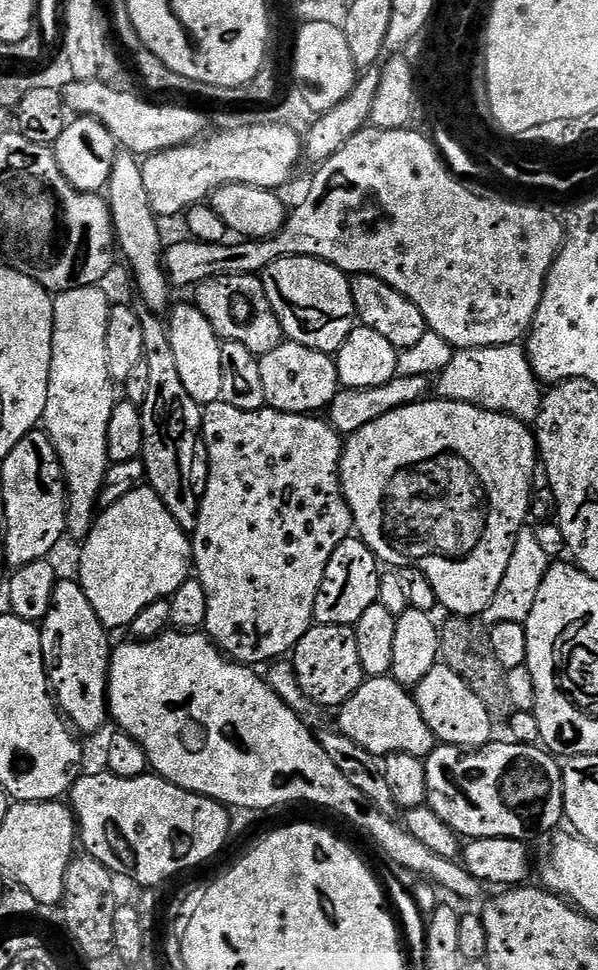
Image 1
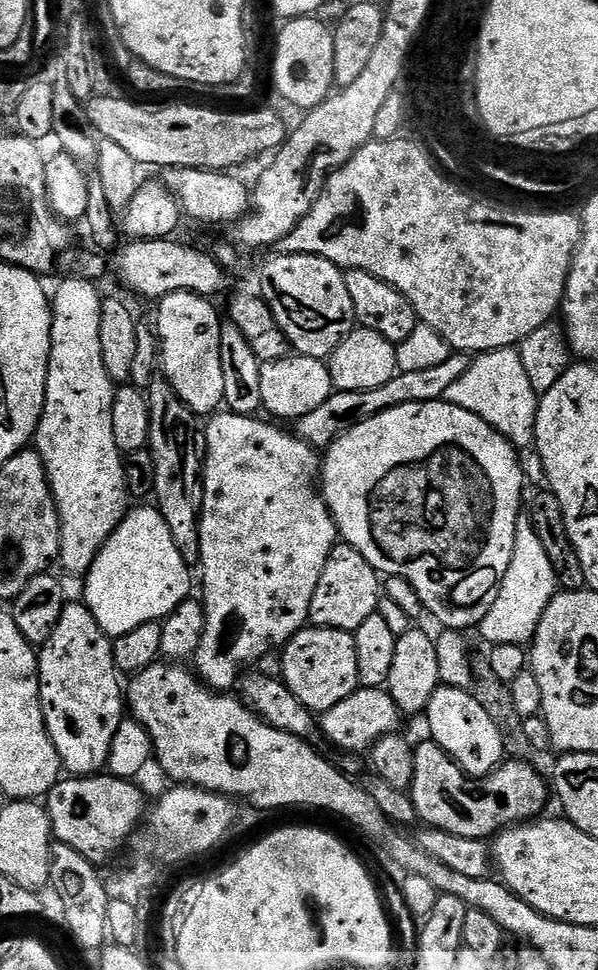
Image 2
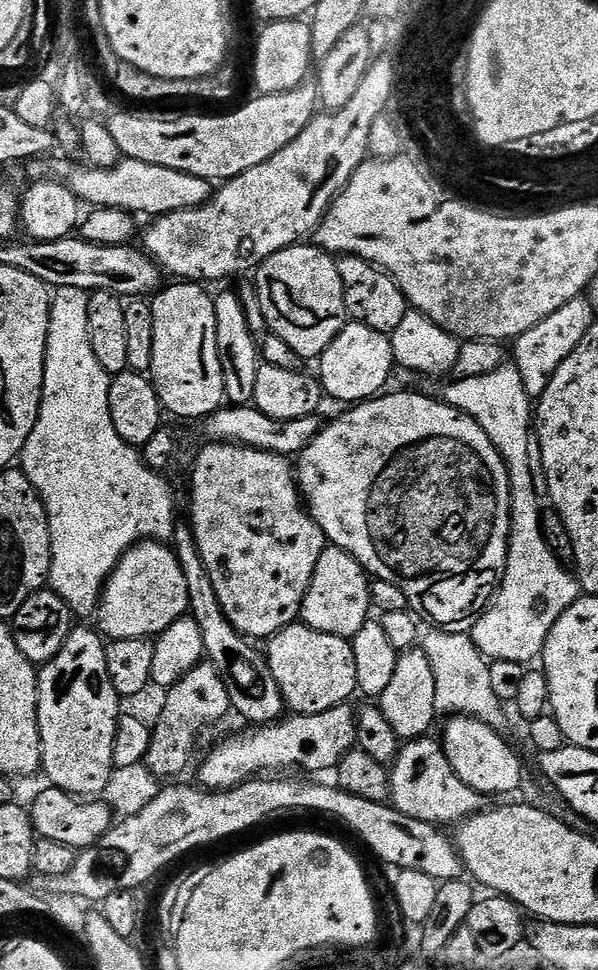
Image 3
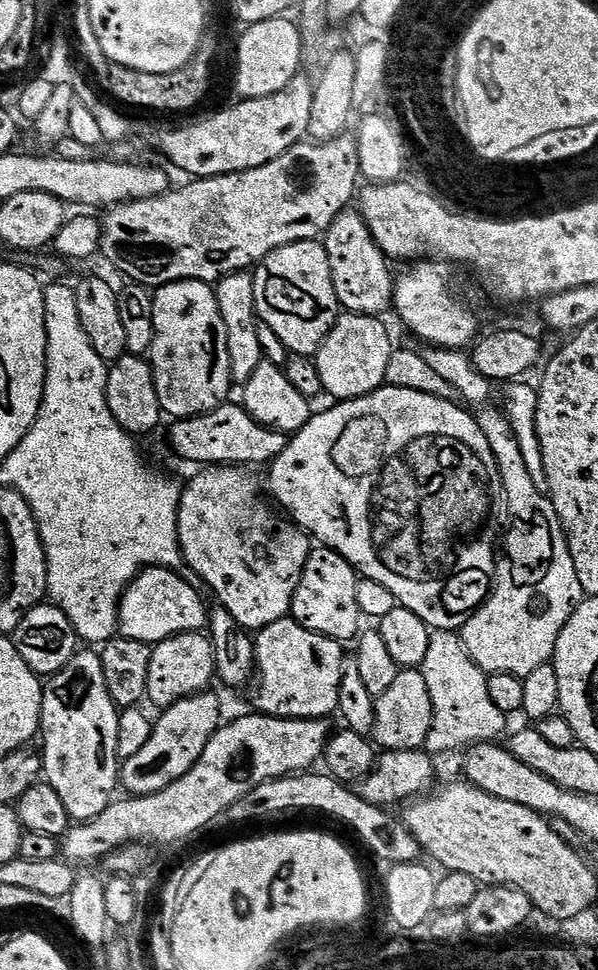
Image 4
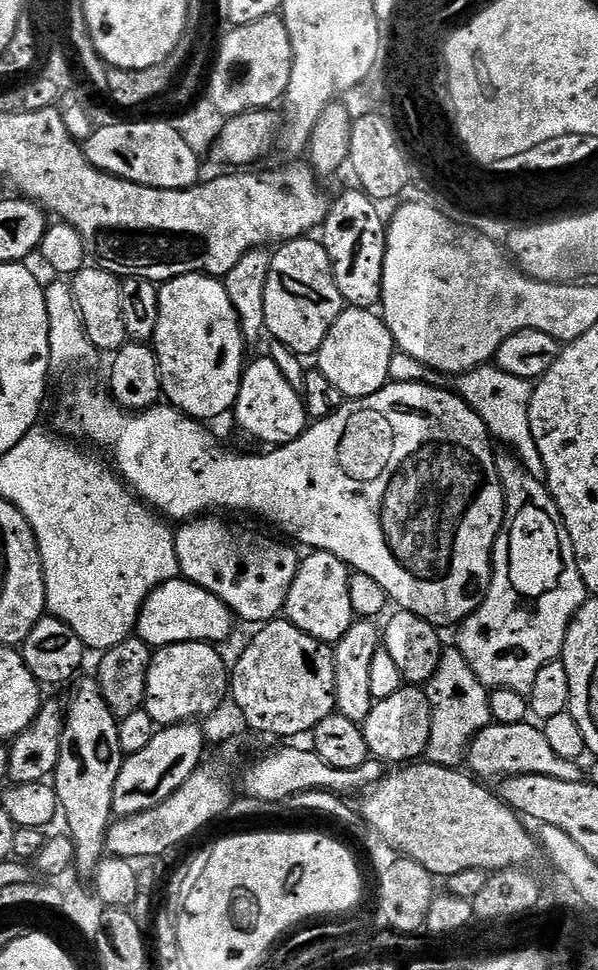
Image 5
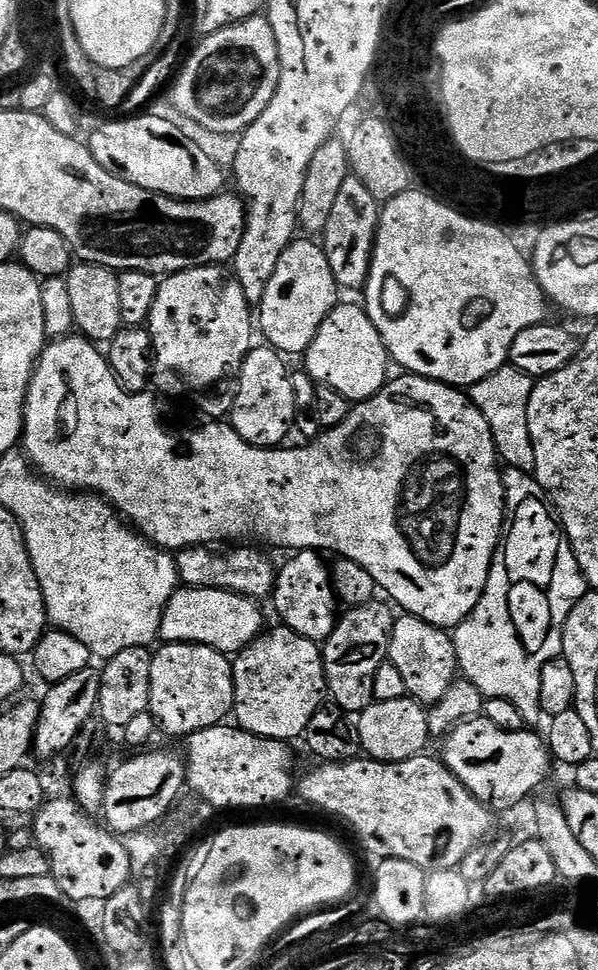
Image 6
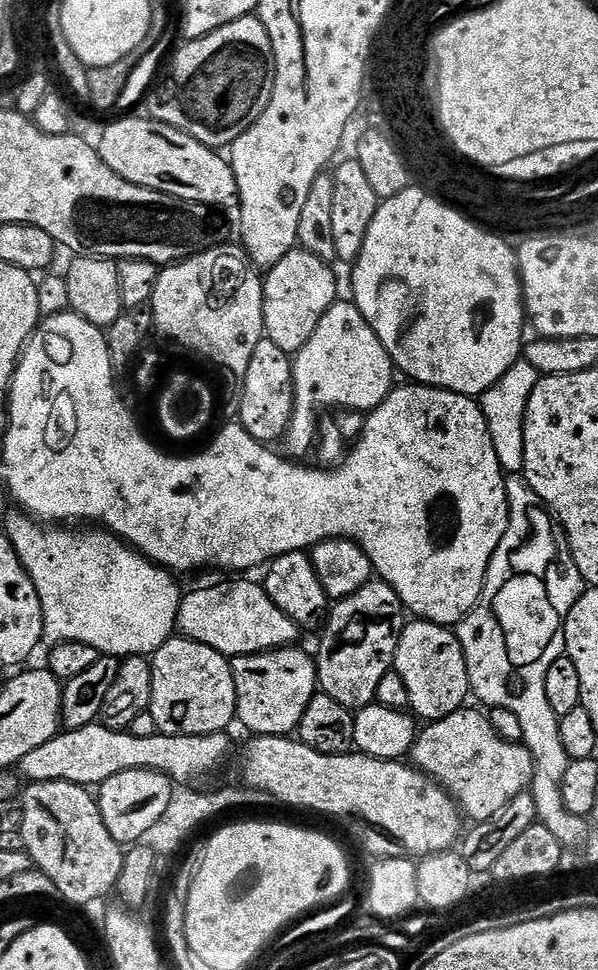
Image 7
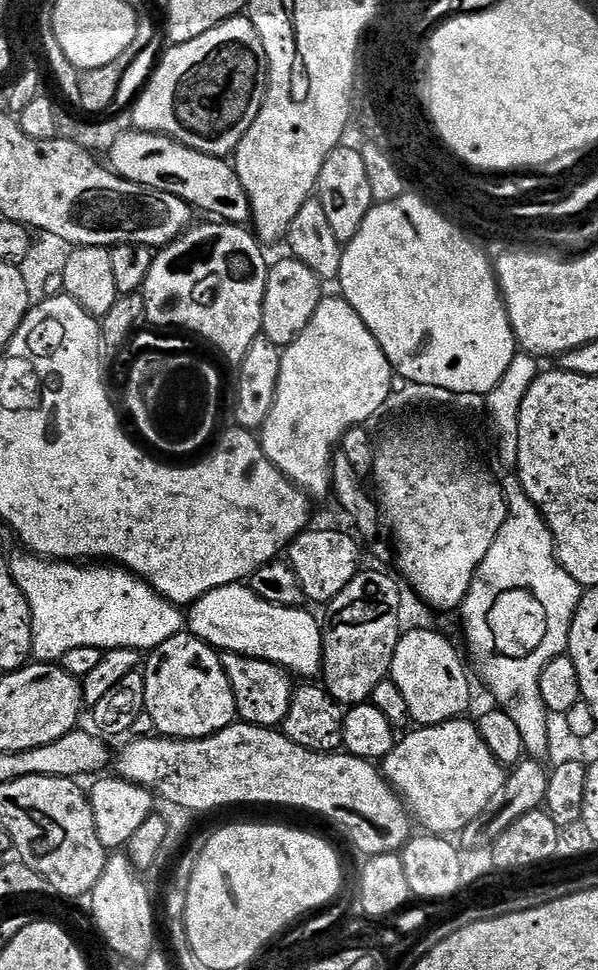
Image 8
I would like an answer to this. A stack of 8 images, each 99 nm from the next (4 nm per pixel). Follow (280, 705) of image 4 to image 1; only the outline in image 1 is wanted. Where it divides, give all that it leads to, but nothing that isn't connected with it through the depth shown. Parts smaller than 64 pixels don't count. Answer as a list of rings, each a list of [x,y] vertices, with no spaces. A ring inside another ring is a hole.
[[[316,624],[296,643],[290,653],[290,663],[302,694],[313,705],[339,709],[364,685],[365,674],[362,660],[358,658],[358,638],[352,626]]]

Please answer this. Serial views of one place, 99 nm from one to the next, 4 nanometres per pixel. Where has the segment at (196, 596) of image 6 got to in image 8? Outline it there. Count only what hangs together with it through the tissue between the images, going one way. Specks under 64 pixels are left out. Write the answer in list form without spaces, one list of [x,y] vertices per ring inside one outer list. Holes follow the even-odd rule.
[[[241,582],[218,586],[218,590],[202,594],[187,609],[186,628],[221,653],[233,652],[252,660],[265,660],[288,669],[296,678],[316,678],[324,667],[324,633],[321,621],[316,621],[306,609],[266,602],[266,598],[258,598],[247,583]]]

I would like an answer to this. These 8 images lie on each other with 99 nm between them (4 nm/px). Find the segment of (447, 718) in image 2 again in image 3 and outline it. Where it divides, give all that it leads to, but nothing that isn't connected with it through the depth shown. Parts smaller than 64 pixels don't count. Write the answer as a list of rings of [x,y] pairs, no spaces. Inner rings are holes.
[[[453,715],[444,728],[442,743],[449,760],[469,786],[481,794],[512,792],[520,784],[520,760],[516,752],[495,732],[491,723],[470,715]]]

